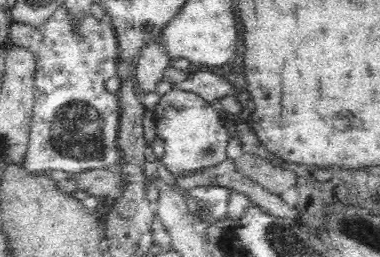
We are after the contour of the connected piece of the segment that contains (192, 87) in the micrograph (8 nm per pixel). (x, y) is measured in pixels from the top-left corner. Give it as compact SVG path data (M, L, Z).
M191 68L187 78L179 82L175 88L195 92L216 105L225 96L235 94L235 86L227 76L211 72L211 70L197 70L197 68Z

